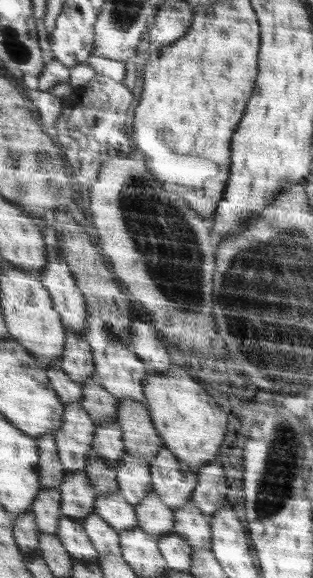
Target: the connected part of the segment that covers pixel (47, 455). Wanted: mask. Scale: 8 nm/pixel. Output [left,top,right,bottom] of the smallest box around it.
[38,433,68,489]

